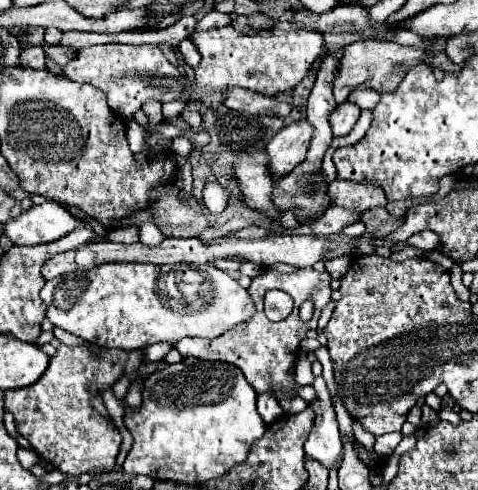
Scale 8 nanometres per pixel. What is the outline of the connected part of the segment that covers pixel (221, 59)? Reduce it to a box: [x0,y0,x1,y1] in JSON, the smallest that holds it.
[191,25,325,99]

